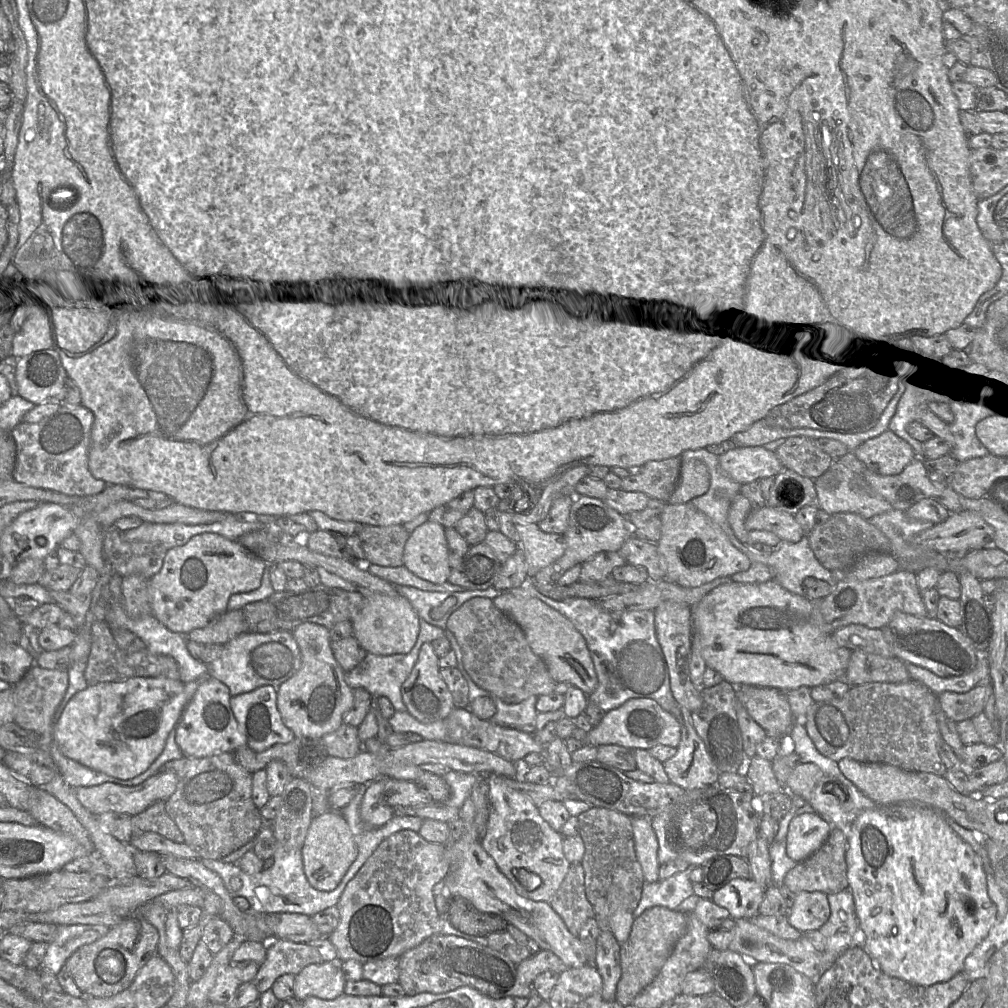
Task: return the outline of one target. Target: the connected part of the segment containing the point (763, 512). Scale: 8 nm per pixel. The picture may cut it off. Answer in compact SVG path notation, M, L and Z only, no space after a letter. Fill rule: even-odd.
M768 505L753 509L745 520L745 528L748 532L770 531L781 540L792 543L799 542L806 535L794 515Z

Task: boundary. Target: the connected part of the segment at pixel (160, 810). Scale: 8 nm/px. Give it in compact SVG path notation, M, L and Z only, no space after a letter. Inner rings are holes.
M164 801L156 802L145 811L133 816L132 827L134 835L155 832L173 842L184 842L182 832L165 810Z

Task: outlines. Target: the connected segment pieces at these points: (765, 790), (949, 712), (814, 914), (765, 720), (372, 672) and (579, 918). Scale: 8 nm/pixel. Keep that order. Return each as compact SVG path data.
M746 756L738 774L746 776L750 780L757 798L784 791L774 774L772 762L759 756L754 758Z
M989 676L989 683L979 684L978 686L974 687L972 690L966 693L942 692L941 694L937 695L937 701L944 713L951 720L957 723L963 720L972 719L974 716L983 712L985 704L991 694L992 684L990 682Z
M820 891L799 892L786 916L789 924L801 933L819 930L830 917L828 897Z
M737 685L737 699L768 736L782 739L796 724L787 692L772 687Z
M420 618L420 631L415 645L407 654L375 655L367 653L361 663L354 669L345 673L345 682L352 688L362 687L370 693L373 698L386 697L396 711L405 712L406 707L401 698L401 686L411 673L420 652L421 646L426 642L432 642L445 635L445 630L431 625Z
M581 862L570 865L549 904L569 932L578 937L586 921L594 917L594 909L585 894L585 875Z

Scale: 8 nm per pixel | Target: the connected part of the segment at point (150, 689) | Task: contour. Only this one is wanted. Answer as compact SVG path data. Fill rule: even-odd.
M136 677L99 683L70 699L53 726L53 742L64 756L87 768L121 780L131 779L162 753L186 706L181 680Z

